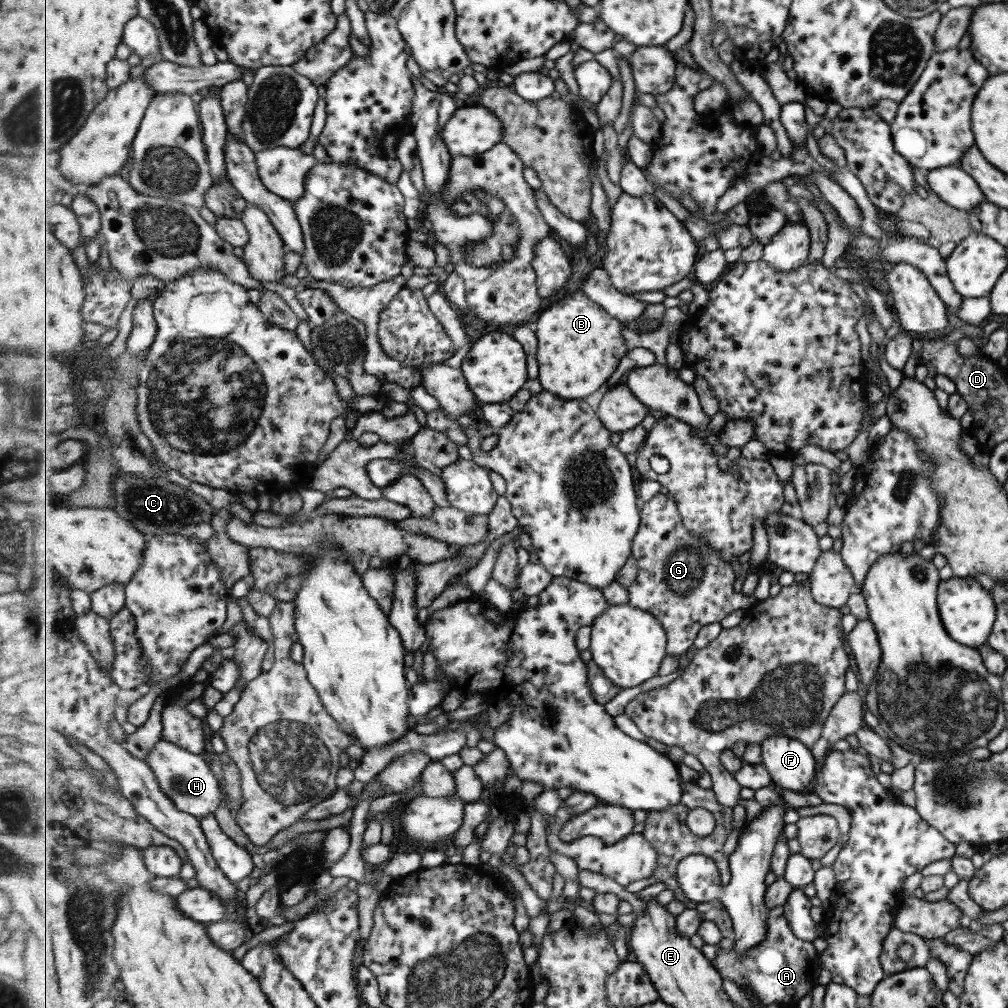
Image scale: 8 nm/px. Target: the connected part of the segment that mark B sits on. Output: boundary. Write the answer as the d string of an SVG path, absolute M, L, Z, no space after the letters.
M578 290L552 302L537 321L537 334L540 340L540 382L545 390L565 400L585 400L598 392L614 377L622 360L631 350L624 337L626 324L611 312L606 312L603 304L592 300L588 293Z

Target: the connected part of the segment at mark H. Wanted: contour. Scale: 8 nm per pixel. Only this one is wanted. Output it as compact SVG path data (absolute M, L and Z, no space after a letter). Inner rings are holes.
M162 740L146 760L156 771L164 792L169 793L172 800L175 800L176 804L183 809L183 812L202 818L215 815L220 810L220 806L224 802L222 785L218 780L218 774L212 770L212 766L202 758L202 755L194 754L174 742Z

